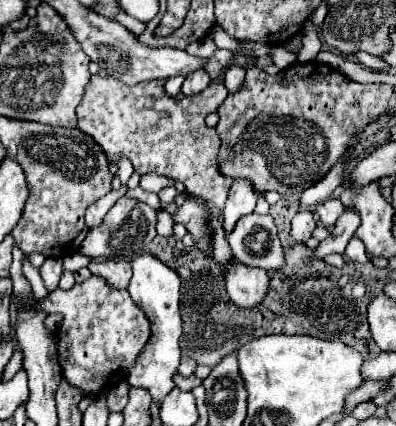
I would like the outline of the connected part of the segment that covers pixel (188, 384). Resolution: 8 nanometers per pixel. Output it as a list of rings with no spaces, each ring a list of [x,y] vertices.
[[[175,375],[175,383],[177,383],[177,387],[183,389],[183,391],[192,391],[195,387],[202,384],[202,380],[195,375],[191,375],[187,377],[187,379],[181,377],[181,375]]]

